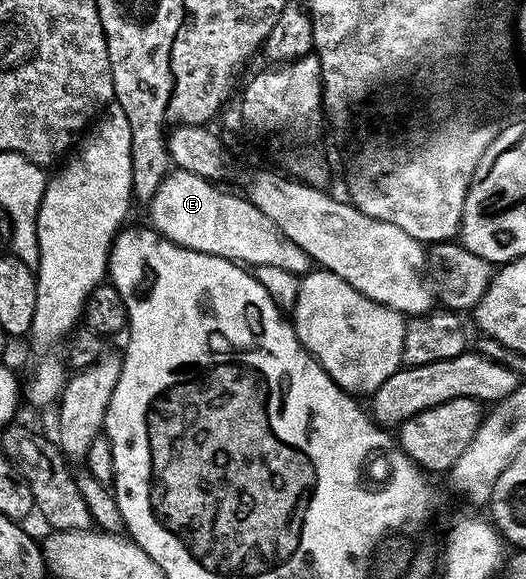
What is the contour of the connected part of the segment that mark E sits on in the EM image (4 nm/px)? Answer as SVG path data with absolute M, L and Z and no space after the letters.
M170 169L159 184L153 199L147 203L149 218L153 221L150 222L152 229L176 246L182 246L200 254L214 254L220 258L228 258L230 262L248 264L253 268L259 265L275 265L298 276L304 275L310 269L309 255L303 252L303 248L287 240L287 236L283 236L281 229L271 220L267 220L267 216L263 216L263 212L259 212L255 204L251 204L248 198L240 193L228 194L217 186L220 185L214 184L204 176L195 176L186 170Z

